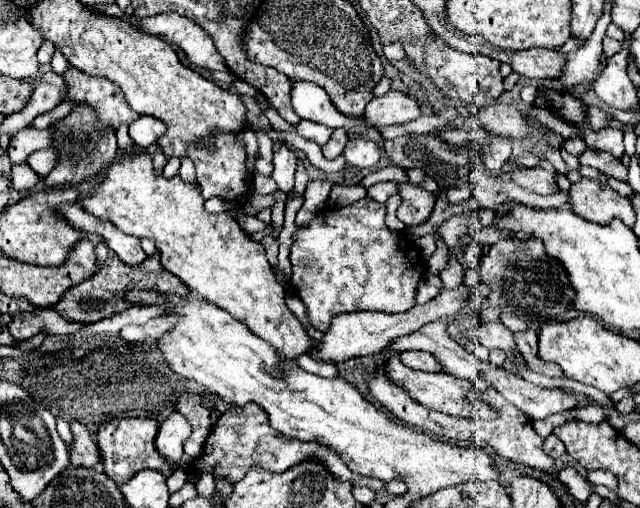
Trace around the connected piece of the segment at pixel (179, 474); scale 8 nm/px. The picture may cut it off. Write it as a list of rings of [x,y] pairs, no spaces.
[[[177,468],[173,471],[173,474],[171,474],[171,478],[167,478],[167,486],[169,486],[171,492],[175,492],[175,490],[179,490],[186,481],[187,473],[183,469]]]

